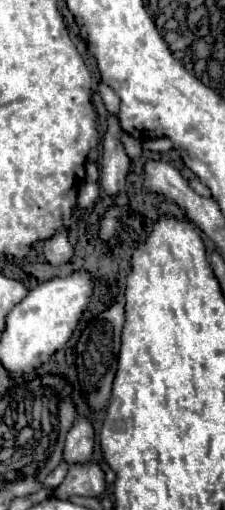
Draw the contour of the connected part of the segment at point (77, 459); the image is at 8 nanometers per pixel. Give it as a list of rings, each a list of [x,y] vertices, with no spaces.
[[[80,419],[66,435],[64,461],[68,465],[84,465],[86,461],[90,461],[92,451],[94,451],[94,427],[86,419]]]

